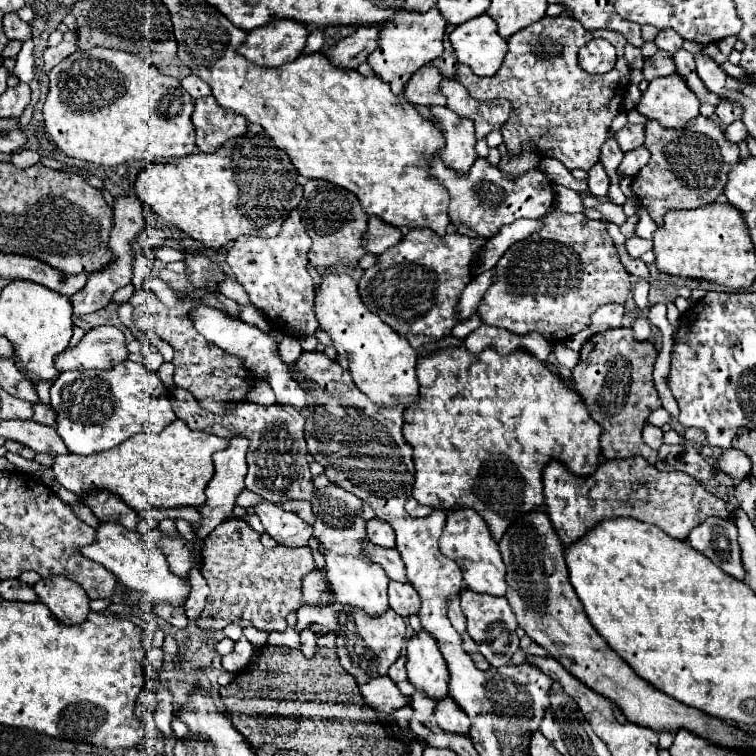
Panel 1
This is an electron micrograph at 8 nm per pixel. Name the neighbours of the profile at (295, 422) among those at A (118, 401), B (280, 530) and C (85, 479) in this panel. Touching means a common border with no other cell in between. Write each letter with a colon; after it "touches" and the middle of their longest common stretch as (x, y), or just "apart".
A: touches (171, 404)
B: touches (271, 502)
C: touches (200, 430)

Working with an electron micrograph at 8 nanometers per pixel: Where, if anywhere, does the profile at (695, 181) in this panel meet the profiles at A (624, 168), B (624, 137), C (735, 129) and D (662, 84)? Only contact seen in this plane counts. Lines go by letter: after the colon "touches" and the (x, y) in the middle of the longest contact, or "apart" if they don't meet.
A: touches (646, 162)
B: touches (644, 134)
C: touches (728, 138)
D: touches (673, 127)

